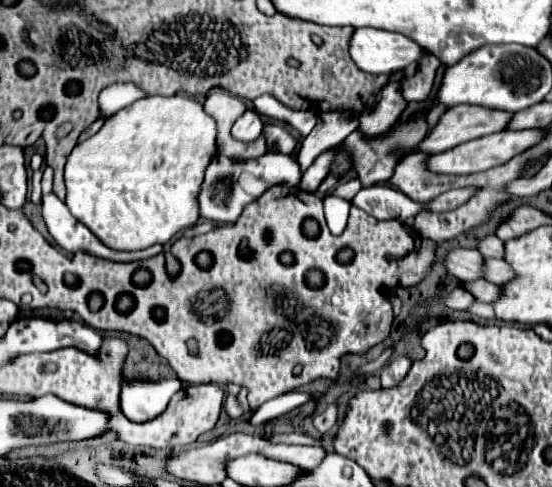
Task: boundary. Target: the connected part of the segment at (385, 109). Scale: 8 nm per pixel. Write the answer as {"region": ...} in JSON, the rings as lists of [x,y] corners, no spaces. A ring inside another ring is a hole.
{"region":[[[389,82],[377,96],[377,102],[359,116],[359,128],[367,138],[383,134],[395,118],[403,114],[403,94],[399,94],[399,82]]]}

